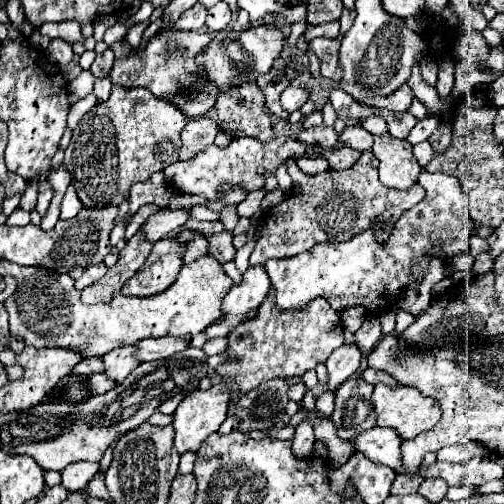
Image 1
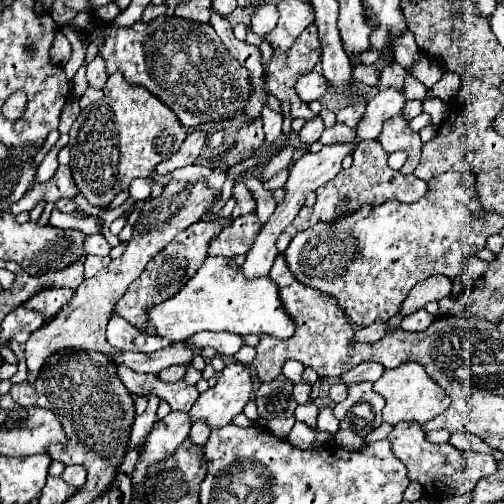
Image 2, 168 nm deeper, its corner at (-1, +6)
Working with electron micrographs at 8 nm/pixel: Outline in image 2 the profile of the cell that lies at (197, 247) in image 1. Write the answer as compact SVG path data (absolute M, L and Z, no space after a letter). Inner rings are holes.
M256 212L244 214L240 218L236 218L230 226L226 226L208 246L210 256L238 256L238 254L246 254L246 250L250 250L250 246L254 244L254 238L258 236L262 228L262 222L258 220Z

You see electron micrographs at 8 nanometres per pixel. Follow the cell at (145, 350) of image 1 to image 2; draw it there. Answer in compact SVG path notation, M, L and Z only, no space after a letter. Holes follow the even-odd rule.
M198 332L188 338L188 344L194 348L194 352L200 348L214 348L222 356L234 356L242 348L244 338L230 332Z

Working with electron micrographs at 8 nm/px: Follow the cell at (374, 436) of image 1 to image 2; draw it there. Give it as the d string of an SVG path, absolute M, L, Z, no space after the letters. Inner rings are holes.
M400 422L390 432L388 440L392 442L394 454L406 464L408 478L412 482L422 484L428 496L462 496L470 494L480 478L490 476L496 472L498 462L492 454L480 454L480 452L462 452L460 450L460 466L450 466L450 458L456 452L452 444L432 444L426 440L426 432L418 422Z

